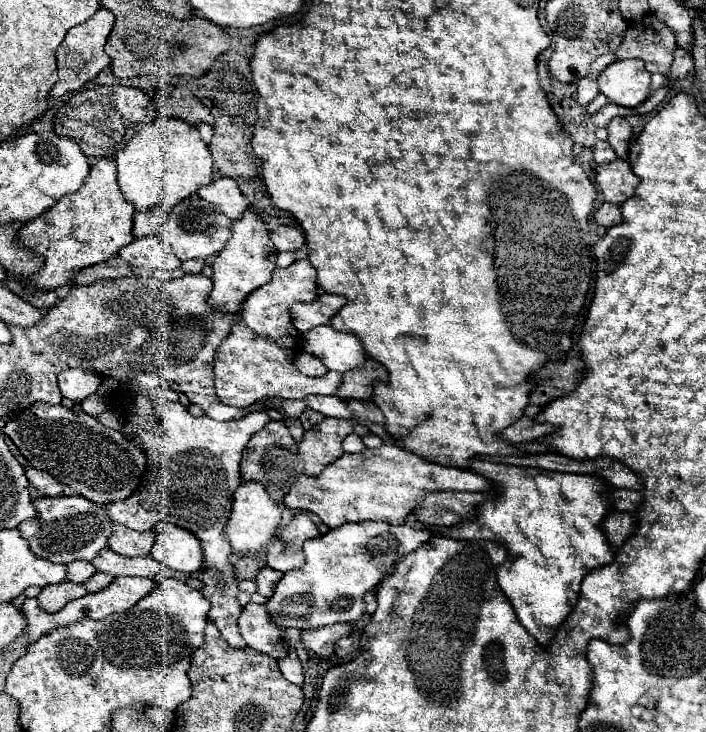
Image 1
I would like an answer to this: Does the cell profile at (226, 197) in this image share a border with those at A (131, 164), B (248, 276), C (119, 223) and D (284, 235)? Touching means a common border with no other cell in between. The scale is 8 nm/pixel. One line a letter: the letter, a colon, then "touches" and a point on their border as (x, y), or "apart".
A: touches (202, 186)
B: touches (242, 214)
C: apart
D: apart

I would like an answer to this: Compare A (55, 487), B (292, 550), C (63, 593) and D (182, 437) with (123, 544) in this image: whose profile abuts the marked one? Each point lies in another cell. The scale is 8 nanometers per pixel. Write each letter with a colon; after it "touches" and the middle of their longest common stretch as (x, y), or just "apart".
A: apart
B: apart
C: apart
D: touches (130, 528)

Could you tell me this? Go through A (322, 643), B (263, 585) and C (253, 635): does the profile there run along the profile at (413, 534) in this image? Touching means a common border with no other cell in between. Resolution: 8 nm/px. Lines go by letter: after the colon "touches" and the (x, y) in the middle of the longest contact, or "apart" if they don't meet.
A: touches (327, 625)
B: touches (276, 585)
C: touches (271, 619)

